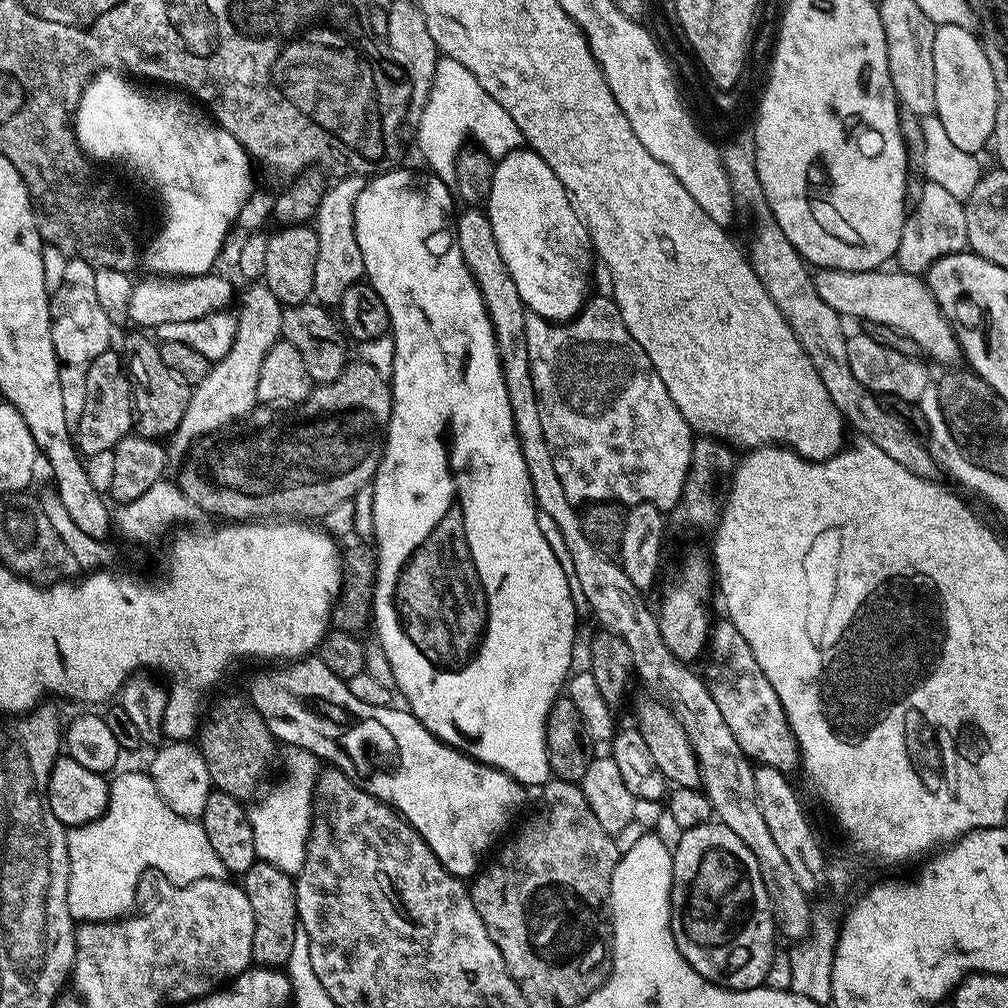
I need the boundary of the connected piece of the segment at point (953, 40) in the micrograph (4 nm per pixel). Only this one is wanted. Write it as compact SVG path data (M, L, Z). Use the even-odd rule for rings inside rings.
M940 24L934 34L934 86L936 87L935 116L940 119L946 135L961 150L980 154L984 147L989 147L996 131L996 87L994 70L990 70L990 58L986 58L981 37L971 28Z

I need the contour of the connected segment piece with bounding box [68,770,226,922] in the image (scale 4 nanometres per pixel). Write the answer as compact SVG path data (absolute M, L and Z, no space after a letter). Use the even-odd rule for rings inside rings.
M147 771L124 772L116 781L114 779L111 781L110 787L108 808L105 812L98 819L73 827L68 832L70 858L68 905L73 920L111 922L129 915L138 903L140 881L149 870L155 870L171 884L225 879L222 858L214 854L214 846L210 846L203 824L176 814L162 798L162 794L158 794Z

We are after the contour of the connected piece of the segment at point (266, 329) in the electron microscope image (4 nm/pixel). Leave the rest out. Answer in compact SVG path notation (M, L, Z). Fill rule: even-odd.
M263 282L248 286L240 304L241 308L236 312L238 334L234 338L234 346L230 346L230 354L215 361L209 367L206 378L202 378L192 388L186 414L182 414L182 422L176 427L167 445L169 461L183 461L189 448L200 437L219 433L229 424L243 420L257 407L258 372L262 370L262 360L266 358L270 346L274 346L277 340L281 339L284 308Z

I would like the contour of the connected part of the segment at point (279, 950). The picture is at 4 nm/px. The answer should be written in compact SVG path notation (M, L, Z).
M257 860L250 870L242 873L242 887L250 898L250 910L254 910L254 942L252 958L265 968L280 968L287 965L290 950L294 950L294 934L298 931L296 914L296 885L293 877L278 870L278 866Z

